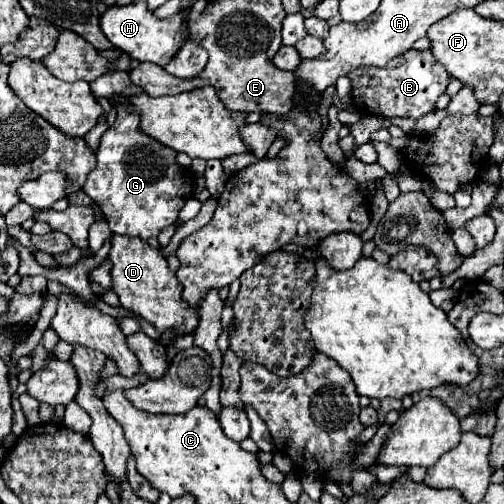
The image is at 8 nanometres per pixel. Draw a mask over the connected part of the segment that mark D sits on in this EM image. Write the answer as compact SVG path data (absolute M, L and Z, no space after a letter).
M113 235L111 251L109 251L107 259L111 263L113 291L117 293L119 301L125 309L139 313L159 333L173 327L173 329L177 329L177 335L183 335L197 327L197 309L189 307L181 299L181 283L179 283L177 275L169 271L167 261L159 253L159 249L149 247L149 243L139 237Z

